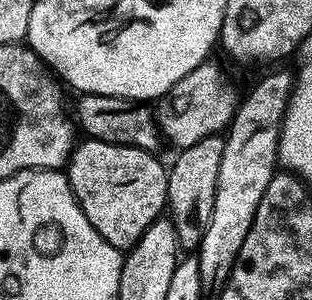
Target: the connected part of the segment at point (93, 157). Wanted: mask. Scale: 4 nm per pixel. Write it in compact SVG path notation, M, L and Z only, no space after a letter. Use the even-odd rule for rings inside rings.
M83 138L71 149L71 158L65 165L65 175L85 218L93 222L93 230L105 238L114 248L131 249L149 230L155 220L164 215L167 208L167 174L161 161L155 157L154 151L145 148L134 148L131 144L110 144L104 140Z

